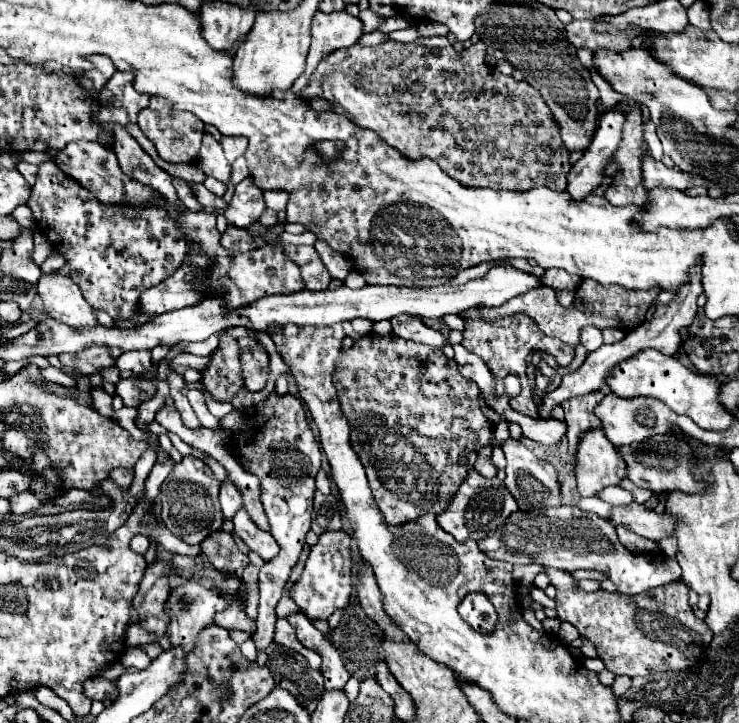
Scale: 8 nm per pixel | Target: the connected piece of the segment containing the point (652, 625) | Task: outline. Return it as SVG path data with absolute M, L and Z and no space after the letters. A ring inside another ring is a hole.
M547 568L545 572L549 574L551 584L557 588L555 612L559 620L571 622L581 636L589 638L595 644L599 658L605 662L605 668L617 676L627 674L633 678L633 676L647 676L653 672L667 672L667 670L679 672L691 668L695 664L693 654L703 654L713 640L713 632L709 632L709 628L705 628L705 622L693 614L689 606L689 588L685 588L681 580L667 584L665 588L651 589L647 594L621 596L619 592L605 592L605 590L583 592L577 588L577 582L567 572L557 572L555 568Z

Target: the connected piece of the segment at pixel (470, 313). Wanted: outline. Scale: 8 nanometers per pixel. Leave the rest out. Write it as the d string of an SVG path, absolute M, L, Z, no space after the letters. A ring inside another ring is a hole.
M583 280L581 286L575 292L575 302L571 308L563 308L557 302L556 292L549 286L537 286L521 296L515 296L513 300L497 306L497 308L469 308L465 312L461 312L459 316L463 320L497 320L501 316L515 316L515 314L525 314L531 320L535 320L539 324L539 328L551 336L557 338L569 346L575 346L579 342L579 330L583 326L611 326L611 328L623 328L629 330L637 324L641 324L645 320L645 312L649 310L651 302L657 298L659 292L629 292L625 288L601 288L601 284L593 282L593 280Z

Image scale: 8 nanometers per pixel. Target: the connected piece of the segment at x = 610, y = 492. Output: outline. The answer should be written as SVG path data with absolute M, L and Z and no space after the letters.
M621 486L605 488L605 492L601 492L601 496L599 496L599 498L607 500L607 502L609 502L609 504L613 504L613 506L629 506L629 504L633 504L633 502L635 502L633 492L623 490Z

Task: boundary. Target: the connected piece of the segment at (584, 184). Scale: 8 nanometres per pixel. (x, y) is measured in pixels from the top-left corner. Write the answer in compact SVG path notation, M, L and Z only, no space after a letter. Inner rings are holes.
M613 108L597 118L597 130L591 146L585 150L579 162L573 164L567 174L567 192L573 200L589 196L605 178L605 166L613 160L613 154L621 142L621 132L627 112Z

